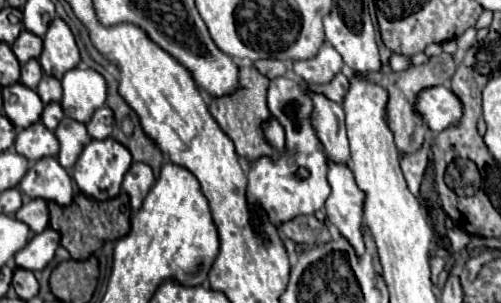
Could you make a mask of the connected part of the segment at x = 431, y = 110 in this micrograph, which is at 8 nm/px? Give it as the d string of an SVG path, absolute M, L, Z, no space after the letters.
M445 86L423 88L415 98L415 112L423 118L423 122L439 134L447 126L459 122L463 114L463 106L459 98Z

